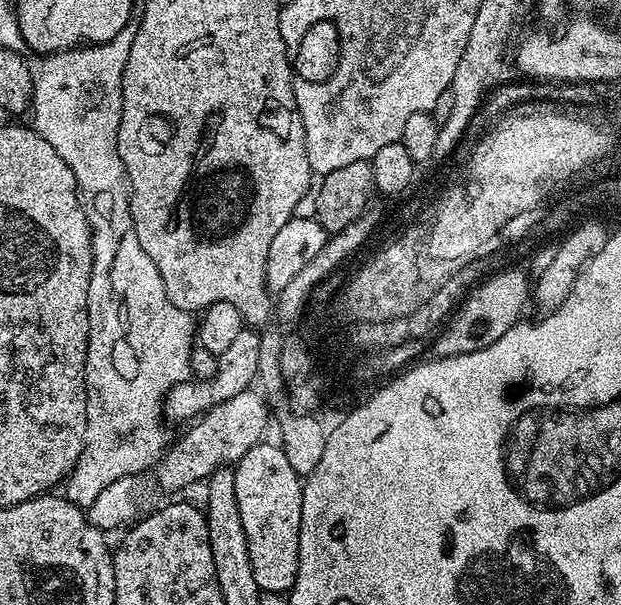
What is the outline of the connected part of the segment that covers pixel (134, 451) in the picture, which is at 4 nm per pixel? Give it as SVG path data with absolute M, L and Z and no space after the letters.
M135 28L123 29L118 35L114 35L112 41L106 41L101 45L90 45L87 47L77 47L66 49L63 53L49 53L40 55L31 62L32 71L32 99L30 102L31 128L36 130L62 159L74 171L74 179L78 186L80 203L84 206L84 214L88 220L88 226L92 229L92 270L90 271L90 283L88 284L88 346L86 347L86 367L84 368L84 382L86 383L86 435L84 436L84 450L78 459L78 463L72 468L72 472L66 478L66 496L69 501L81 507L95 506L98 495L100 495L108 484L115 480L122 479L123 476L134 476L136 474L146 474L150 464L156 463L170 445L168 439L168 429L164 426L166 421L166 398L172 388L180 385L183 381L189 380L192 374L192 345L194 349L194 334L197 322L193 314L187 313L185 309L174 307L170 303L170 295L166 295L166 287L162 283L162 275L158 275L158 267L142 251L142 243L138 243L138 235L134 231L134 223L130 215L130 203L128 202L128 179L124 175L124 164L118 155L116 140L118 139L118 123L122 115L122 71L126 71L126 58L130 56L130 43L134 43Z

